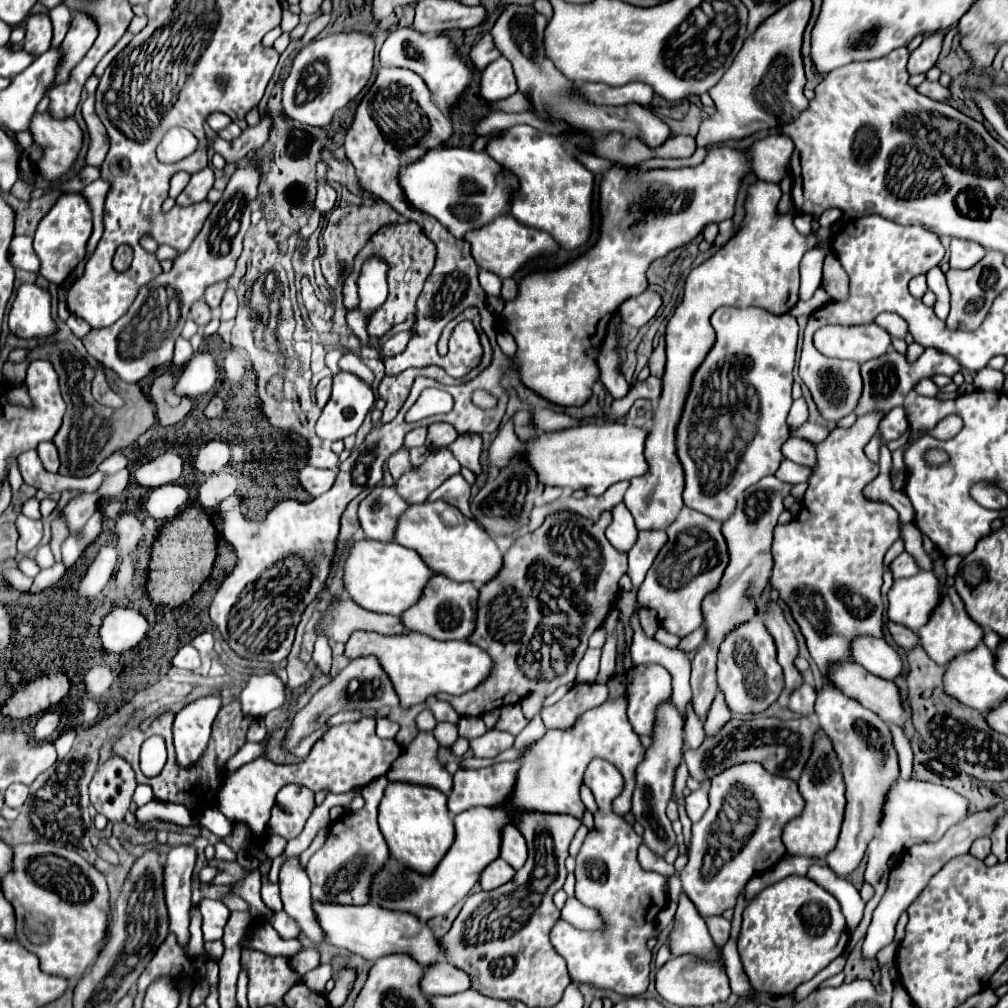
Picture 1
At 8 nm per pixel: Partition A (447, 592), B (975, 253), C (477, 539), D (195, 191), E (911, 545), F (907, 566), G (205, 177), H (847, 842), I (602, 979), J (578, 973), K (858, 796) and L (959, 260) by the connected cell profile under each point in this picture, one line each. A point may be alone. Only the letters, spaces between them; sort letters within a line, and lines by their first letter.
A
B L
C
D G
E
F
H K
I J

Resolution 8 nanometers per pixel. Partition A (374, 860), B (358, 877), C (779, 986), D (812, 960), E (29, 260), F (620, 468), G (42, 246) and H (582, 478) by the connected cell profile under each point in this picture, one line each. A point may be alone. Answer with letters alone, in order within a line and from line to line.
A B
C D
E
F H
G

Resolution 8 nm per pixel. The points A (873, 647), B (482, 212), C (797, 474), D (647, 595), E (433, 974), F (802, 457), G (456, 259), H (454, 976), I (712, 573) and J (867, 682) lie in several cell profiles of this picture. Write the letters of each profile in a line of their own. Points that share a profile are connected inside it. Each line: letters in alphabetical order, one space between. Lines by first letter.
A
B
C
D I
E H
F
G
J

